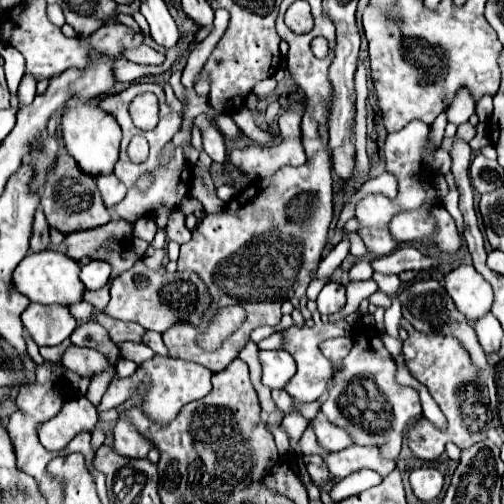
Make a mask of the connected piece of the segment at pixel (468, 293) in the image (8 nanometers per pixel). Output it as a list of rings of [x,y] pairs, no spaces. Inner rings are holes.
[[[473,265],[455,267],[445,275],[443,285],[455,301],[455,305],[459,307],[459,311],[463,311],[463,315],[467,315],[471,323],[491,309],[491,285],[475,271]]]

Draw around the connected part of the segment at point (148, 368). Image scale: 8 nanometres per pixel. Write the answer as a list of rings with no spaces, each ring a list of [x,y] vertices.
[[[155,355],[151,361],[139,365],[139,369],[135,371],[135,375],[127,377],[127,379],[113,379],[107,393],[103,395],[101,403],[99,403],[99,413],[113,409],[121,403],[125,403],[129,399],[129,395],[135,389],[143,389],[145,393],[145,403],[143,403],[143,411],[145,415],[149,415],[153,421],[159,423],[169,423],[183,405],[197,401],[201,397],[205,397],[211,391],[211,371],[207,371],[203,365],[193,363],[193,361],[183,361],[183,359],[173,359],[173,357],[159,357]]]

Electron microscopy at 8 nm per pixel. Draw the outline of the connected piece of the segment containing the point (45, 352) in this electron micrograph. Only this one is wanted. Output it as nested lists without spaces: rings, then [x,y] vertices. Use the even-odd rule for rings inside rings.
[[[67,339],[63,345],[57,345],[57,347],[41,347],[39,353],[43,355],[43,359],[55,359],[55,361],[59,361],[59,355],[61,355],[69,345],[71,345],[71,341]]]

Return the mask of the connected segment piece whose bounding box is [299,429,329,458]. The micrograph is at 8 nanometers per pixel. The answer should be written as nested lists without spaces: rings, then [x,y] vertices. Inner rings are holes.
[[[305,429],[305,433],[303,433],[303,435],[301,435],[301,439],[299,439],[299,447],[301,447],[303,455],[318,454],[322,458],[329,455],[328,452],[320,448],[317,438],[315,437],[315,433],[313,433],[311,429]]]

